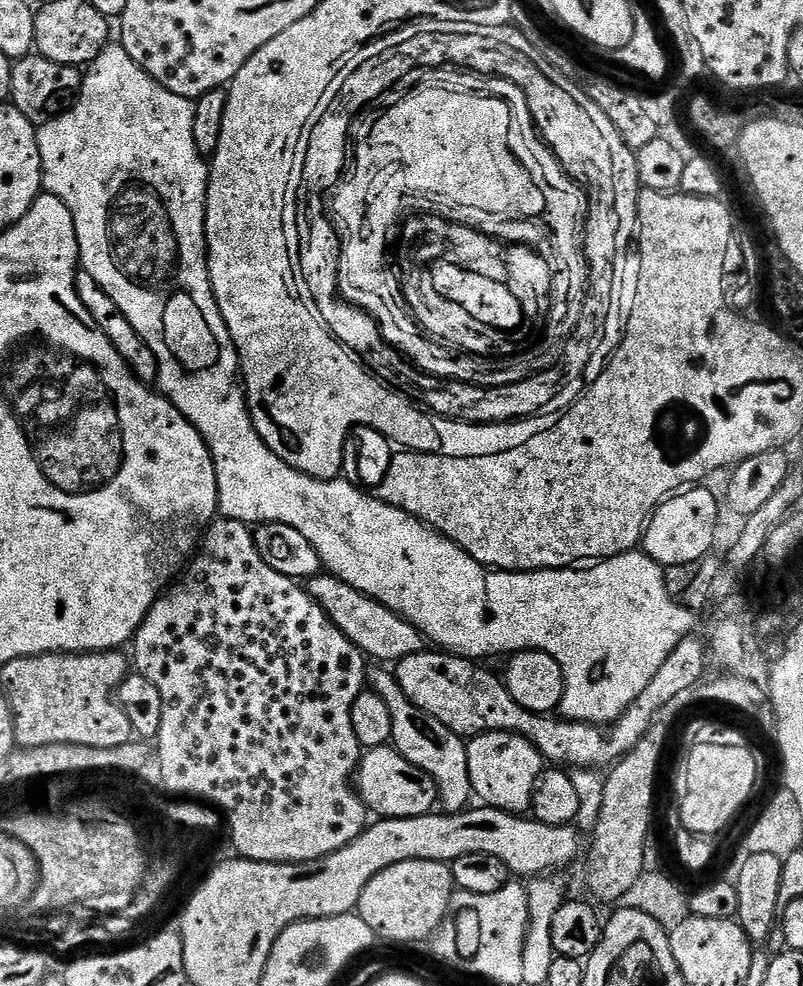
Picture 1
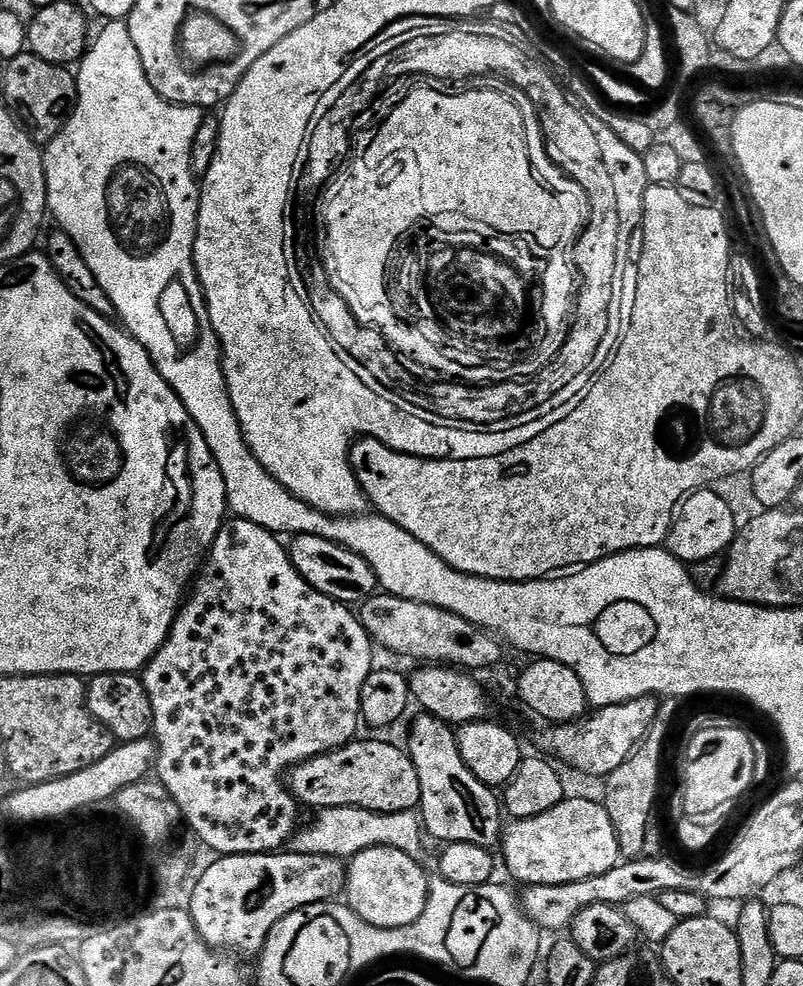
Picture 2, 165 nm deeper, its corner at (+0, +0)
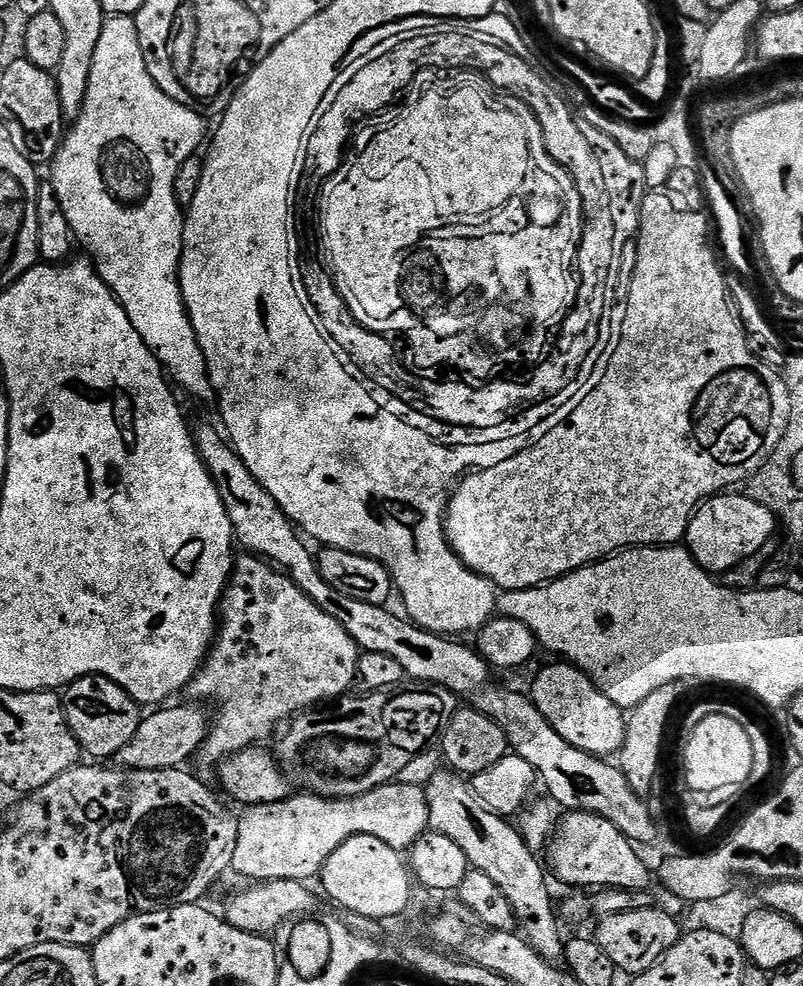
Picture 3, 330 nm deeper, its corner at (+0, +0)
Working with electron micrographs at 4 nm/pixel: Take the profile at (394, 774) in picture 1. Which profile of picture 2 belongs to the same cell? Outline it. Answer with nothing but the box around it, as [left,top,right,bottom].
[286,738,420,815]

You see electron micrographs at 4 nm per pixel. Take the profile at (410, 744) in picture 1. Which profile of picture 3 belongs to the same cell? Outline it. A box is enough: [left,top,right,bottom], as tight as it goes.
[426,771,566,961]

